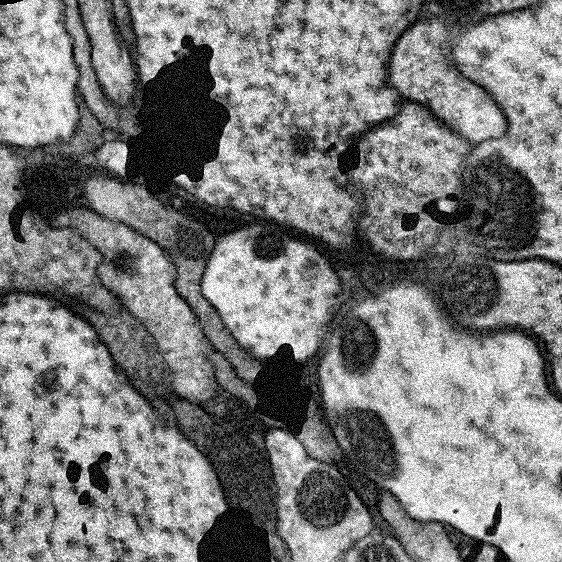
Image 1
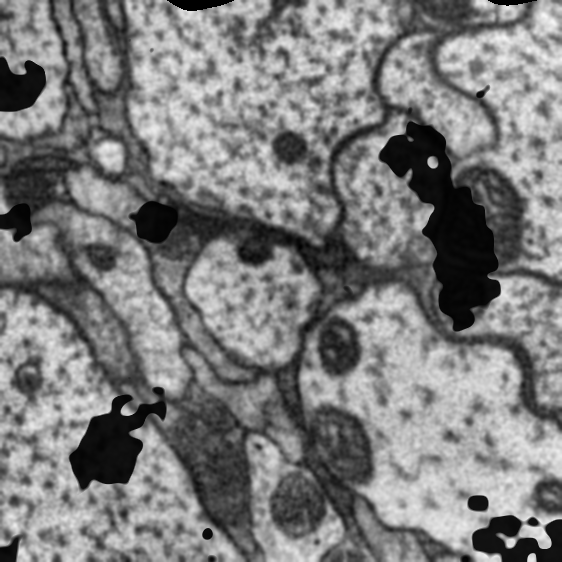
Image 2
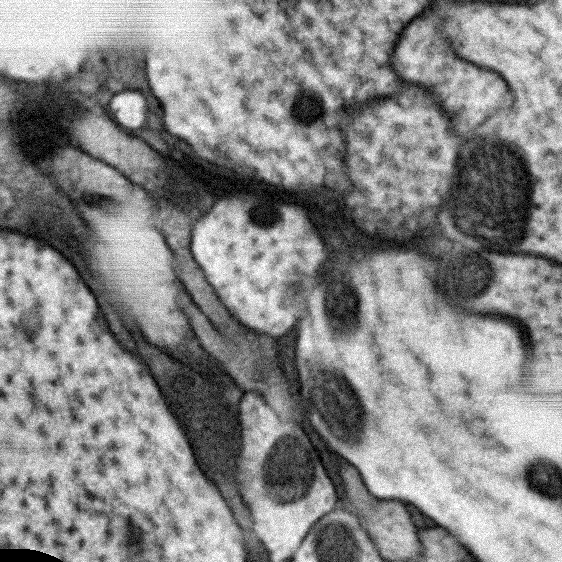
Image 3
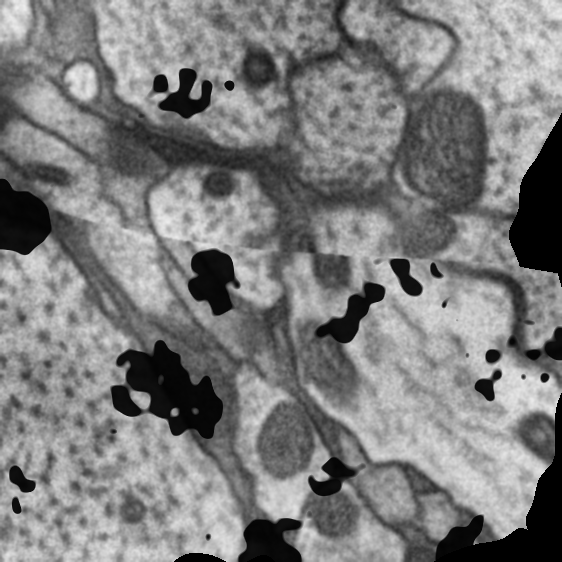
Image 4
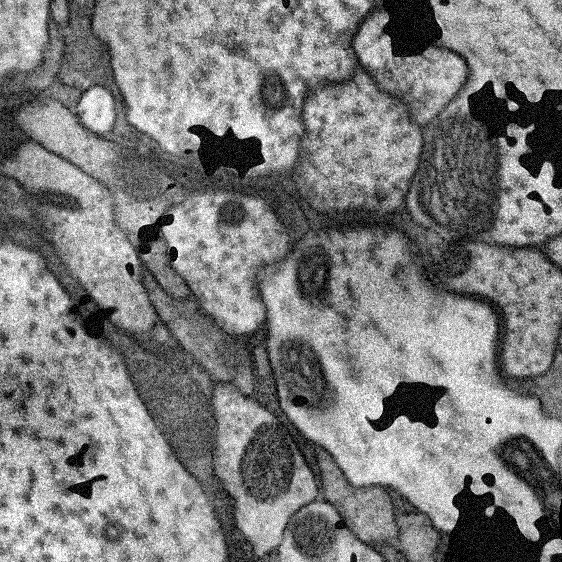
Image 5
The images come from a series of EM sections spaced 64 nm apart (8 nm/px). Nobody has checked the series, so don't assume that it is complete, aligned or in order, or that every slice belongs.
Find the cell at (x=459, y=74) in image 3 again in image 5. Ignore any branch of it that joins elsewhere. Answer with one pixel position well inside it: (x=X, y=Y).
(x=424, y=76)

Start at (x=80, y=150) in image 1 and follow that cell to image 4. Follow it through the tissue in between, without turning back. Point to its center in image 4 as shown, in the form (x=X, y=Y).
(x=36, y=53)

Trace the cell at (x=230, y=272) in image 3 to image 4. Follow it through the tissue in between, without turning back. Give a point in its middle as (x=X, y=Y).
(x=208, y=215)

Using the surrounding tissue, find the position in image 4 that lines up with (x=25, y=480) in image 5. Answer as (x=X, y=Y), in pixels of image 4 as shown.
(x=43, y=459)

